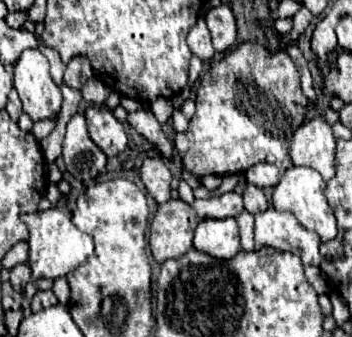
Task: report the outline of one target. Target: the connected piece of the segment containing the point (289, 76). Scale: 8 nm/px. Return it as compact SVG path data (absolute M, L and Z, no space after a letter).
M243 43L219 63L213 63L211 69L201 77L201 85L197 89L197 113L189 121L189 129L185 133L175 135L175 149L183 161L185 171L195 175L197 179L205 175L233 175L233 173L245 173L255 163L273 163L281 171L289 169L291 157L289 157L289 141L293 133L299 129L305 117L307 97L301 91L299 83L299 71L293 59L279 51L275 55L269 55L267 47L259 43Z

